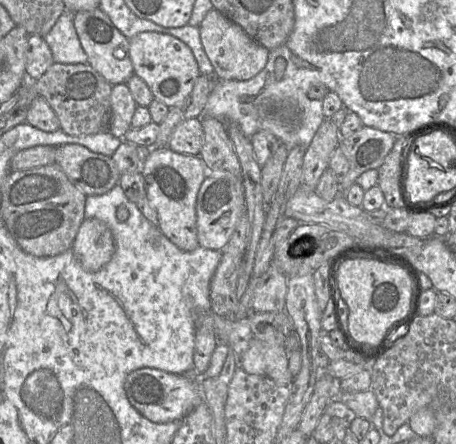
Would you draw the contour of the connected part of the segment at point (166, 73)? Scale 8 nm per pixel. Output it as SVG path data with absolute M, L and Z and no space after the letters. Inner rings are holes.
M141 32L129 39L129 53L135 75L144 80L155 99L169 108L182 103L189 96L200 75L190 47L170 34Z

